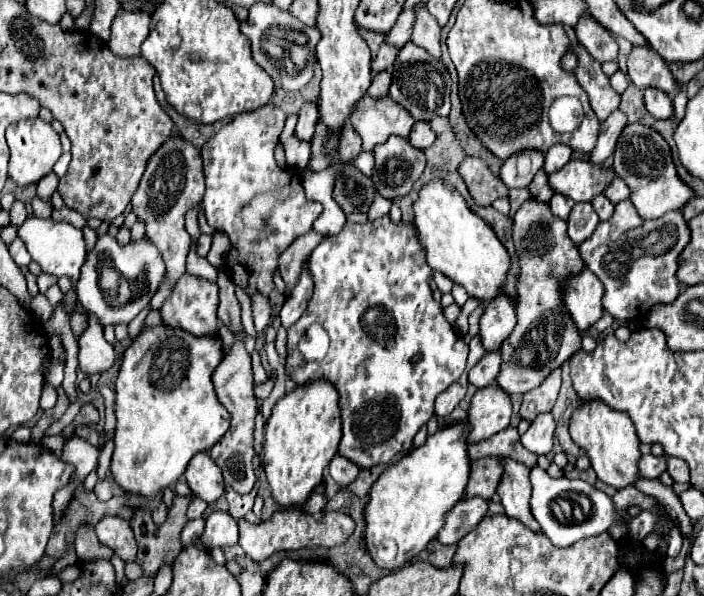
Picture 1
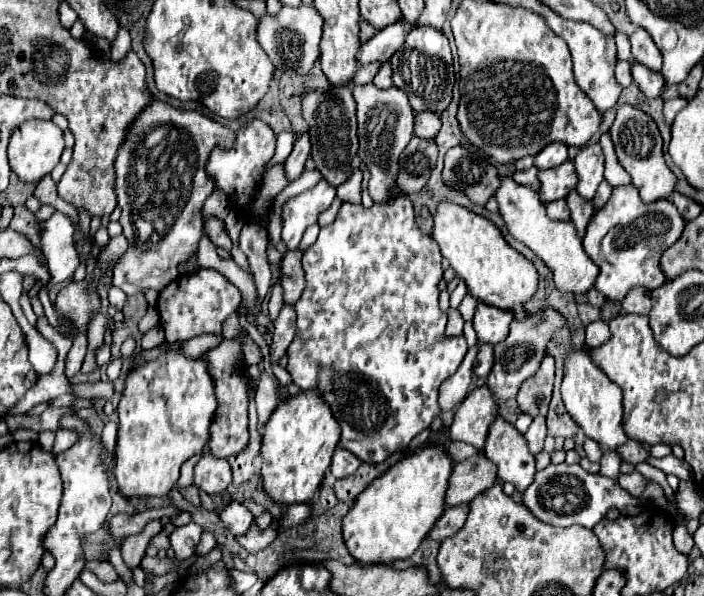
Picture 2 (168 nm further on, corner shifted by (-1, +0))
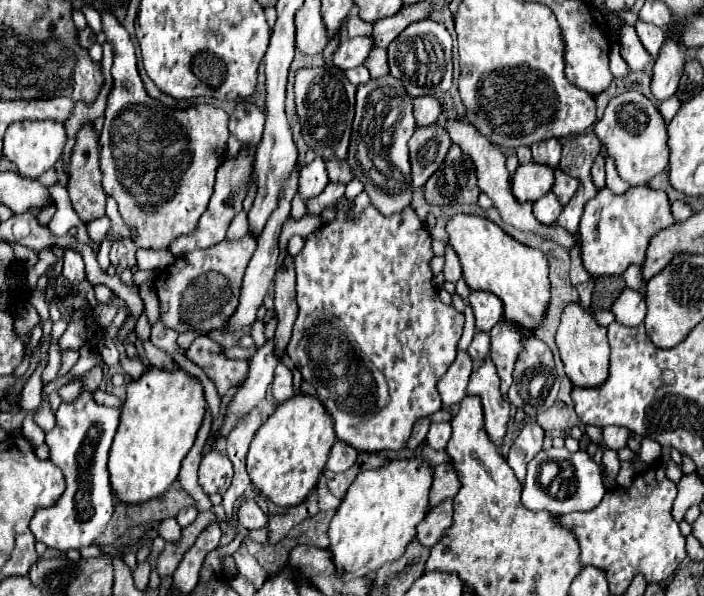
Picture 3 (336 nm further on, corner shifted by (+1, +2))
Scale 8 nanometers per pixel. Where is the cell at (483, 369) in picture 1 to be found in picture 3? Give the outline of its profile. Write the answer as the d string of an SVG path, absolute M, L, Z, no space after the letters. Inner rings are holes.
M476 332L472 344L468 346L468 354L472 360L484 360L490 352L490 334L488 332Z

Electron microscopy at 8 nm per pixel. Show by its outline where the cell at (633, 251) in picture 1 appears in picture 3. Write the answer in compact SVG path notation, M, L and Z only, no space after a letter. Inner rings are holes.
M634 186L624 194L614 194L608 188L596 192L594 198L584 206L584 214L580 220L580 252L582 264L592 276L616 276L624 274L624 270L636 262L642 266L646 256L646 246L650 238L674 224L674 216L670 212L670 202L666 192L652 190L648 186Z

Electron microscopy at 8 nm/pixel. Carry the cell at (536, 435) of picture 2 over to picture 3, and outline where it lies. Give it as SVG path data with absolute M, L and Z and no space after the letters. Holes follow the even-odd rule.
M528 422L522 426L520 434L516 436L516 440L512 442L510 450L508 450L508 464L514 468L516 478L522 482L526 476L526 466L528 462L542 450L542 440L544 440L544 430L534 424Z

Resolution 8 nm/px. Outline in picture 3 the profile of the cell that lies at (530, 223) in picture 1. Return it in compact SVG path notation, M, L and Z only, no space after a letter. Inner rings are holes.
M502 320L500 324L496 324L490 330L492 336L492 346L490 346L490 356L498 368L498 376L500 376L500 392L506 396L508 388L512 384L512 370L514 370L514 362L516 356L522 348L522 334L514 330L514 324L508 320Z

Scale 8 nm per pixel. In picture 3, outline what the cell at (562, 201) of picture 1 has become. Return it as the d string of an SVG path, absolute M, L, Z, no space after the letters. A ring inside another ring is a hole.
M548 192L548 196L542 196L540 200L536 200L532 206L534 206L534 216L540 224L554 224L556 216L562 212L562 204L556 200L556 196L552 192Z

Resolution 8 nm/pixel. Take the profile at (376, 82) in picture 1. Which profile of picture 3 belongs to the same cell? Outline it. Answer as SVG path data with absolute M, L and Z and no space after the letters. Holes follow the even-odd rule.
M374 48L368 54L368 60L364 60L364 66L368 68L372 78L380 78L384 74L389 73L388 58L386 58L386 50L384 48Z

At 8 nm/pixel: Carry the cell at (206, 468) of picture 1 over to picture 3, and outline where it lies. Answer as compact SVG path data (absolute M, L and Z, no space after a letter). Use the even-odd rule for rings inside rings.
M212 450L204 454L198 470L202 490L206 494L224 494L232 482L232 462L224 452Z

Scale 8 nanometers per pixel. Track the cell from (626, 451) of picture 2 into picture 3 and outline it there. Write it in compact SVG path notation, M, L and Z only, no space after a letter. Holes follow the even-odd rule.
M610 426L610 428L602 428L602 434L604 434L604 444L612 450L620 450L626 446L628 442L628 436L630 432L626 428L620 428L620 426Z

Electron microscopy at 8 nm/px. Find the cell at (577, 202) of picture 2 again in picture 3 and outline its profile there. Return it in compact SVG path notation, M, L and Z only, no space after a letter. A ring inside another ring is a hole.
M556 168L556 180L554 180L554 188L552 192L558 196L560 204L568 204L568 200L574 196L574 192L578 190L580 180L574 176L568 176L562 168Z

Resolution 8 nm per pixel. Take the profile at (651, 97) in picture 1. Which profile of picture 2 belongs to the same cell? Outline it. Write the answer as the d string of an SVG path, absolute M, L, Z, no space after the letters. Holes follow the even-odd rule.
M632 62L632 76L634 76L634 82L640 86L640 90L646 98L658 98L666 90L666 82L664 82L662 74L652 72L646 66Z

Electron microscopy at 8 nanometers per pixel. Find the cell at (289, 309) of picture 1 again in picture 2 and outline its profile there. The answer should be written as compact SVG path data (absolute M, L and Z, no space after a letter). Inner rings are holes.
M284 304L280 316L274 322L274 338L272 338L272 346L270 346L270 354L276 362L282 358L282 354L290 346L294 332L296 332L296 312L290 304Z

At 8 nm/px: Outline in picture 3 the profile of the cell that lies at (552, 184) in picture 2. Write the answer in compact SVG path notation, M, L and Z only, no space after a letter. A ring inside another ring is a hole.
M536 162L520 164L512 174L512 194L520 202L534 202L552 190L554 170Z

